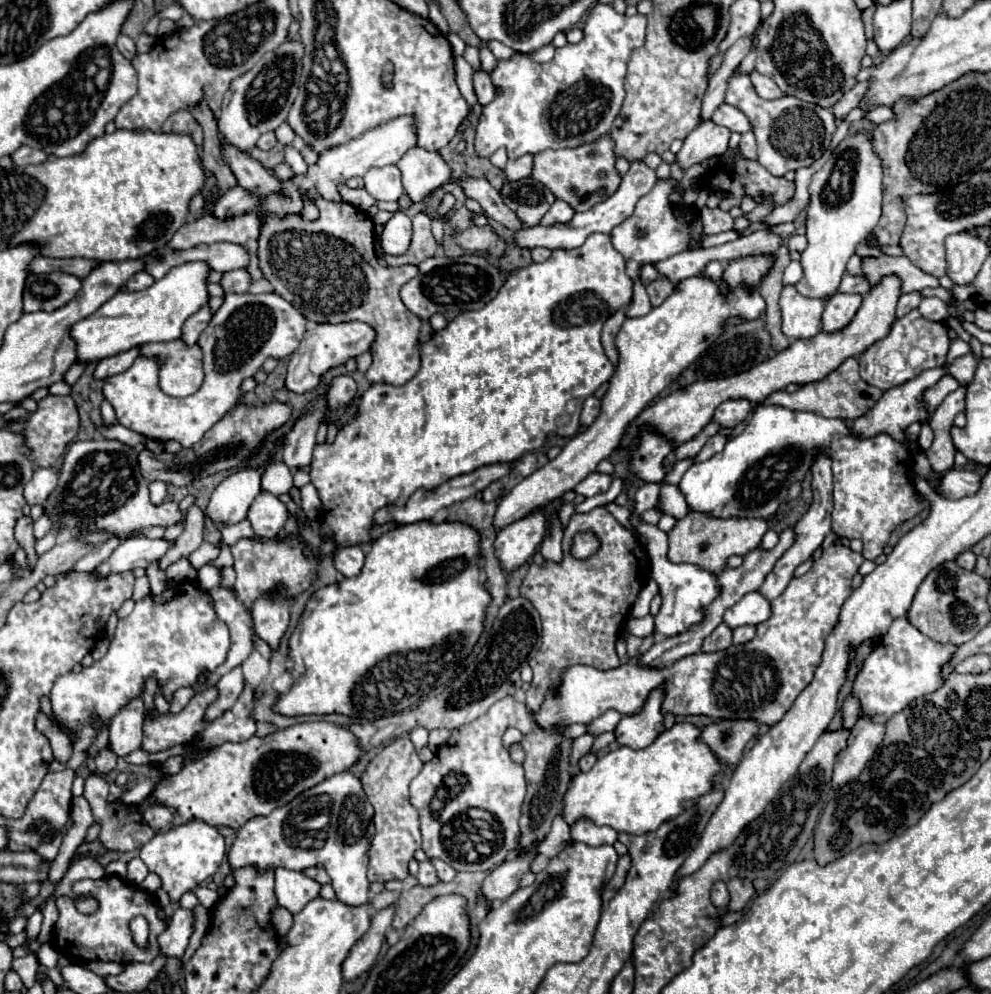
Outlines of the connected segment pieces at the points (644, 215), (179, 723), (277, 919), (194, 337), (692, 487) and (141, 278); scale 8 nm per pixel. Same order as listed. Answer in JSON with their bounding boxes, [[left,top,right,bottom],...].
[[612,177,702,279],[142,687,214,753],[270,907,292,935],[182,305,212,345],[680,405,930,561],[126,271,154,291]]

